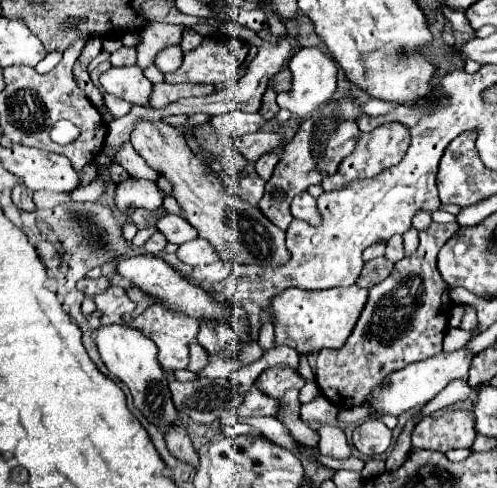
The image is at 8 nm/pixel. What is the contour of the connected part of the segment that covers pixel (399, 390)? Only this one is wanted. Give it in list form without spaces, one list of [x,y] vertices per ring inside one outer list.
[[[467,347],[453,351],[453,353],[437,353],[431,359],[419,361],[419,363],[411,363],[395,373],[391,373],[389,377],[385,377],[367,397],[367,405],[371,407],[373,417],[383,417],[383,415],[393,415],[399,417],[401,413],[413,409],[413,407],[423,407],[425,403],[429,403],[443,387],[447,387],[453,379],[467,379],[467,371],[471,367],[471,359],[473,355],[467,351]]]

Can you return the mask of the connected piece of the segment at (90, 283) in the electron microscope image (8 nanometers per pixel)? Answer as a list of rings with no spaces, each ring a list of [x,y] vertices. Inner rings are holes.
[[[83,277],[77,281],[77,289],[83,291],[87,297],[95,297],[99,293],[103,293],[109,287],[109,279],[107,277],[97,277],[97,279],[89,279]]]

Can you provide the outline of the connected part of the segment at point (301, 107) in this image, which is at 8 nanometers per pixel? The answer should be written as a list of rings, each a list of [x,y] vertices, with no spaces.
[[[303,47],[299,49],[291,63],[291,79],[293,79],[293,87],[289,93],[279,93],[277,95],[277,103],[281,109],[289,109],[295,115],[307,115],[311,111],[315,111],[321,103],[329,101],[331,95],[335,93],[337,87],[337,65],[331,57],[327,57],[319,47]]]

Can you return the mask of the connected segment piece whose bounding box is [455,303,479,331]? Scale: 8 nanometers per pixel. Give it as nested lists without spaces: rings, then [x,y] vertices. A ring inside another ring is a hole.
[[[455,303],[455,305],[463,305],[465,307],[465,315],[463,315],[463,321],[461,321],[461,329],[465,331],[475,331],[479,321],[477,321],[477,309],[469,303]]]

